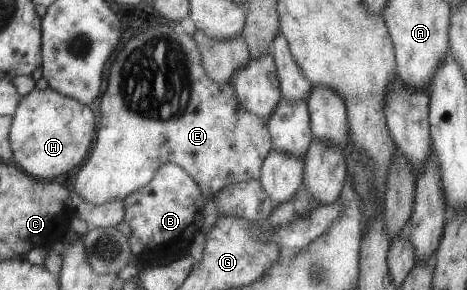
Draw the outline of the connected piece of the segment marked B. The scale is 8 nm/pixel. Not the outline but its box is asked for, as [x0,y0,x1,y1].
[122,165,206,266]

